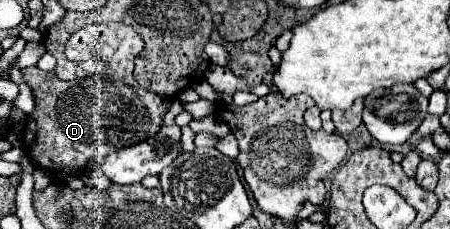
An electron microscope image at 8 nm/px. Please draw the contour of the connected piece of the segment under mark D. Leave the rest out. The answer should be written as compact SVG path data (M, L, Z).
M117 22L91 24L69 38L65 54L71 60L99 58L105 62L101 76L61 82L61 88L57 88L59 78L53 72L43 72L37 66L23 68L23 80L35 98L35 108L23 132L23 148L29 152L31 162L49 170L47 174L87 170L89 160L103 160L109 152L139 144L159 132L171 98L145 96L145 88L135 86L134 59L143 48L143 40L131 26Z

